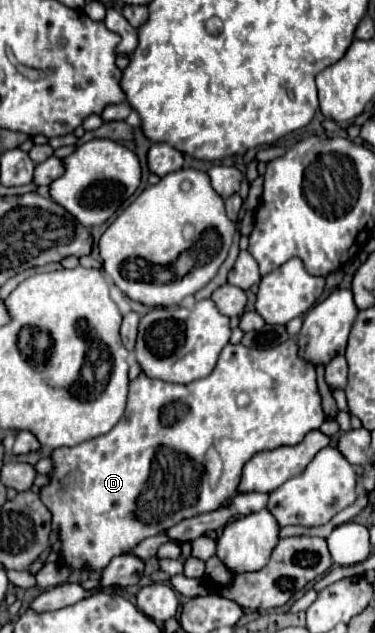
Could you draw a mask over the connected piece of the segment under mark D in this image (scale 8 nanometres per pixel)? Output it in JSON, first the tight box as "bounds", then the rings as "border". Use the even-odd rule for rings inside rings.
{"bounds":[39,338,325,572],"border":[[[289,338],[289,342],[283,342],[281,346],[275,346],[273,350],[255,350],[255,348],[245,348],[243,344],[227,344],[219,354],[215,370],[207,378],[201,378],[201,380],[195,380],[189,384],[171,384],[171,382],[163,382],[163,380],[153,380],[141,372],[129,384],[129,398],[127,398],[125,414],[111,432],[101,434],[97,438],[91,438],[89,442],[77,444],[73,448],[57,448],[51,452],[53,468],[49,472],[49,484],[45,484],[39,490],[39,498],[47,506],[47,510],[51,512],[51,528],[59,532],[59,540],[61,540],[59,556],[65,558],[73,570],[89,570],[89,572],[103,570],[111,562],[111,558],[121,556],[121,554],[129,554],[141,540],[155,536],[155,534],[161,534],[185,518],[217,510],[227,498],[231,498],[237,492],[243,466],[245,466],[245,462],[249,462],[251,456],[255,456],[259,450],[273,450],[273,448],[285,446],[285,444],[295,446],[305,438],[307,432],[319,428],[323,422],[325,422],[325,414],[321,408],[321,396],[317,392],[315,366],[309,362],[301,362],[301,358],[297,358],[297,342],[291,338]],[[163,410],[169,410],[175,414],[175,420],[173,420],[175,426],[163,422]]]}

